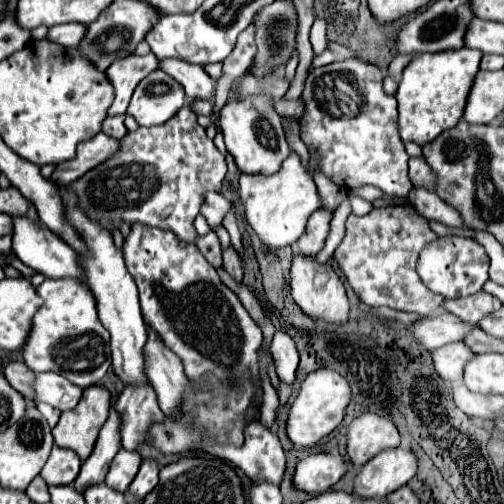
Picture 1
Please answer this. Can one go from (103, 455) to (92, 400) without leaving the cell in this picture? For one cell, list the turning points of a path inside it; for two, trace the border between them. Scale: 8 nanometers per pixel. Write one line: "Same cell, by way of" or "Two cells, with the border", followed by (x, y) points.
Two cells, with the border (82, 462), (85, 462), (91, 456), (101, 427), (107, 421), (110, 408), (113, 405)

